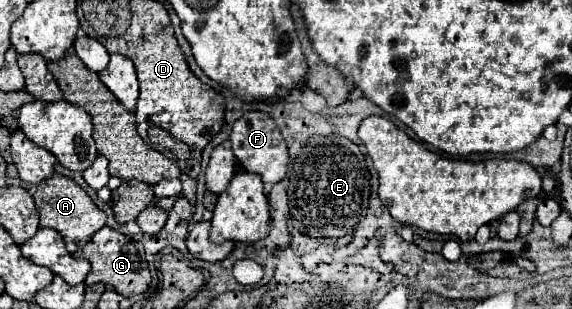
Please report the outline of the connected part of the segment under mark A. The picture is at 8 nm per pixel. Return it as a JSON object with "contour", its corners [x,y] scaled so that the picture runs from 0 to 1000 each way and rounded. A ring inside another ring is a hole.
{"contour":[[[93,563],[89,576],[65,595],[58,641],[61,641],[61,667],[68,680],[68,731],[100,744],[110,764],[121,816],[135,816],[142,796],[149,796],[159,777],[159,764],[170,744],[177,744],[187,718],[184,686],[163,660],[163,647],[152,634],[152,621],[145,608],[138,608],[124,576],[107,570],[107,563]]]}

